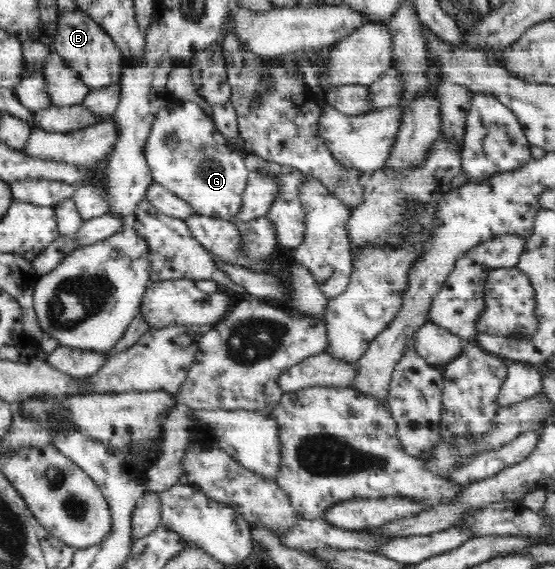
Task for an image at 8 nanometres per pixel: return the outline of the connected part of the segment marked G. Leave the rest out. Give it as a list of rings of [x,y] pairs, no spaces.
[[[170,97],[167,103],[160,107],[151,123],[143,154],[147,159],[147,166],[150,167],[153,181],[184,200],[196,214],[233,221],[237,211],[242,207],[242,195],[249,176],[249,169],[244,163],[242,153],[230,145],[215,128],[213,117],[208,116],[195,102]]]

